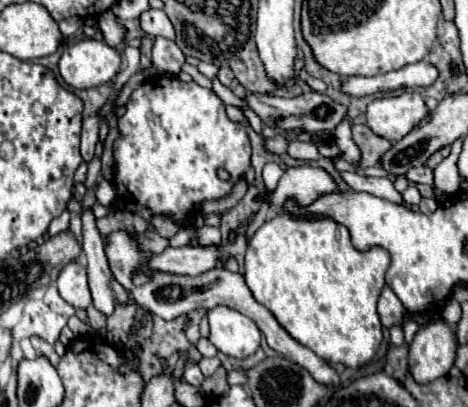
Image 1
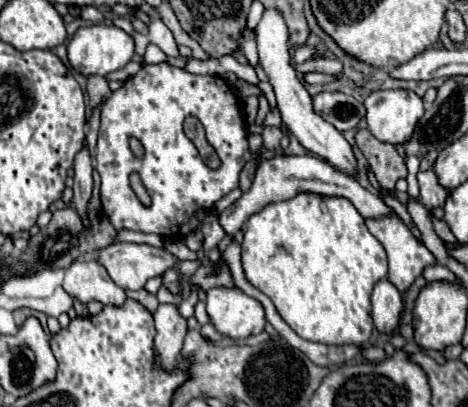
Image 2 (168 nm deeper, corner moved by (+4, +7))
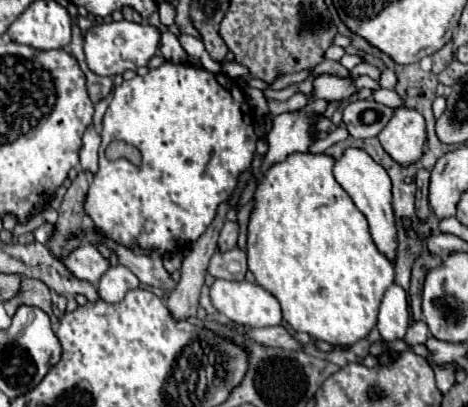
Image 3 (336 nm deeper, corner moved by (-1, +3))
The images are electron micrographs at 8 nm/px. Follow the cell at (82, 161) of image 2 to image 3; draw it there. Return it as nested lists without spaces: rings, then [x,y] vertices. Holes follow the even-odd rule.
[[[89,126],[87,132],[85,132],[85,136],[83,136],[83,146],[81,146],[81,152],[79,152],[81,170],[83,170],[83,172],[91,172],[91,174],[97,172],[99,142],[101,142],[101,138],[99,138],[97,132],[93,130],[93,126]]]

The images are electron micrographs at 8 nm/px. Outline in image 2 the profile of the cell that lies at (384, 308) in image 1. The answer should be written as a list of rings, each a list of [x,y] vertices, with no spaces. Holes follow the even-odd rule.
[[[382,278],[372,290],[372,318],[378,332],[392,334],[398,328],[402,306],[398,288],[388,278]]]

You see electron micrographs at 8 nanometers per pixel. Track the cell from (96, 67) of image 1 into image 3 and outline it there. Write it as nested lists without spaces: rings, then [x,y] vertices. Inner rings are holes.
[[[127,20],[111,22],[111,24],[97,24],[87,30],[85,34],[85,60],[91,72],[99,76],[117,76],[125,70],[137,70],[147,66],[147,62],[159,50],[159,30],[149,24],[133,24]]]

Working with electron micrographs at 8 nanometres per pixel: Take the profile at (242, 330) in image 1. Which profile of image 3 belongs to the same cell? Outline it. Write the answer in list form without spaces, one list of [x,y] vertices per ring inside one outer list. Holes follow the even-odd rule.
[[[217,278],[211,284],[211,302],[219,314],[245,326],[265,328],[281,324],[277,298],[259,284],[251,284],[247,280],[233,282]]]

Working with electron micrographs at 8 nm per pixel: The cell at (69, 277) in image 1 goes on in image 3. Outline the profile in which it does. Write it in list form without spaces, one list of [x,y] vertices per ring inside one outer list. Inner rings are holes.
[[[117,264],[111,266],[97,282],[97,294],[103,302],[121,302],[125,298],[125,294],[133,288],[139,286],[139,280],[133,272],[129,272],[129,268]]]

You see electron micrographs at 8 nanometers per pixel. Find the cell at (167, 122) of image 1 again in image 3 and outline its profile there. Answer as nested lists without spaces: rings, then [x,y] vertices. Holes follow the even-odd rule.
[[[165,62],[159,68],[149,70],[145,76],[125,80],[113,90],[113,100],[103,118],[99,172],[89,186],[85,212],[103,236],[123,246],[129,246],[135,240],[139,246],[151,248],[157,254],[177,252],[185,244],[197,242],[213,222],[219,204],[227,202],[235,192],[239,176],[249,170],[255,158],[255,144],[253,110],[233,78],[191,64]],[[113,140],[123,140],[139,148],[143,156],[141,168],[133,166],[127,158],[107,160],[105,148]]]

